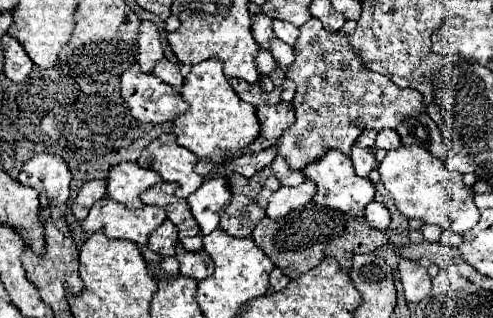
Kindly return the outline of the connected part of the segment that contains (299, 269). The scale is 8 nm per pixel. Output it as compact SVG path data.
M310 202L300 212L292 212L284 220L270 220L266 216L254 228L252 238L288 278L300 278L310 268L318 266L318 262L326 256L336 258L340 268L350 270L354 254L368 254L386 244L386 232L370 228L364 218L352 218L350 214L342 212L336 214L334 210L322 208L314 202Z

